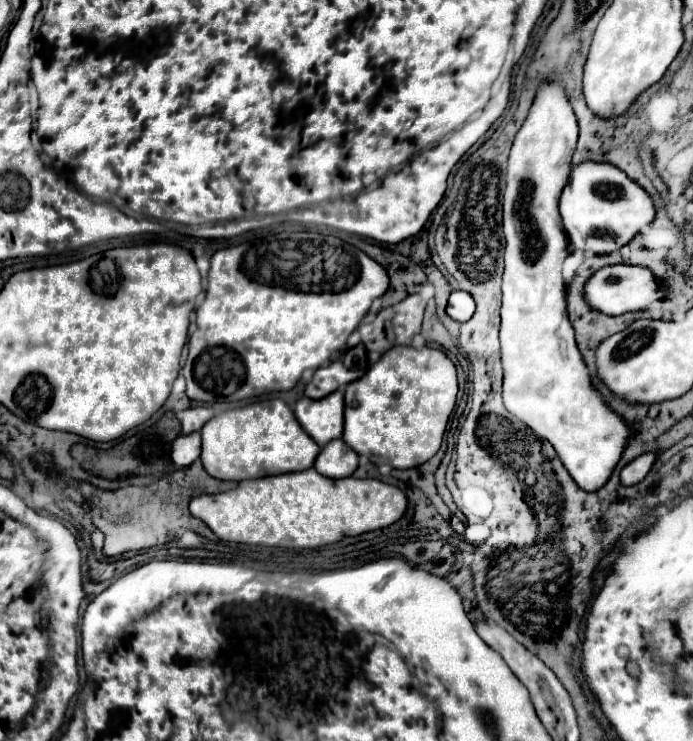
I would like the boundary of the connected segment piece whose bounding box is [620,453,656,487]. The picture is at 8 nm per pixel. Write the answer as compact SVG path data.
M646 453L646 455L640 455L638 459L634 459L632 463L628 463L620 473L620 483L626 487L640 483L648 475L654 459L656 459L654 453Z

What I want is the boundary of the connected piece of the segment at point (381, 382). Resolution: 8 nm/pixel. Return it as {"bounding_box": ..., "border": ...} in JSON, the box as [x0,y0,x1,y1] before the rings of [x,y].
{"bounding_box":[344,347,458,469],"border":[[[394,347],[376,361],[364,377],[346,387],[346,413],[344,413],[344,441],[358,453],[368,457],[374,465],[388,463],[394,469],[410,469],[426,463],[442,445],[442,437],[454,411],[458,395],[458,379],[454,363],[434,347]]]}

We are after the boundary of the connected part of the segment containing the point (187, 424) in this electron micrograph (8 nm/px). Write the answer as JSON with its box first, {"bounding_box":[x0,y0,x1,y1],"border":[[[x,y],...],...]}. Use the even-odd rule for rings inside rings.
{"bounding_box":[182,407,214,433],"border":[[[194,407],[194,409],[186,409],[182,413],[182,433],[194,433],[200,431],[210,419],[214,417],[214,411],[210,407]]]}

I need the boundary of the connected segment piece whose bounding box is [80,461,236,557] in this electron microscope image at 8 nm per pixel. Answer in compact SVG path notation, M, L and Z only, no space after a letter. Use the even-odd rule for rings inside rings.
M200 461L192 463L188 469L174 471L174 485L170 481L172 477L162 477L146 487L124 487L118 491L102 491L96 489L90 483L80 483L80 491L88 499L92 507L92 521L94 525L106 535L104 541L104 553L108 557L122 555L128 551L142 551L150 549L154 545L168 543L170 535L174 533L174 539L180 537L184 531L192 529L208 539L218 539L208 525L204 525L200 519L194 519L188 511L188 503L192 497L206 495L206 493L220 493L236 487L236 483L230 481L218 481L206 473Z

